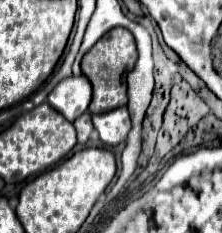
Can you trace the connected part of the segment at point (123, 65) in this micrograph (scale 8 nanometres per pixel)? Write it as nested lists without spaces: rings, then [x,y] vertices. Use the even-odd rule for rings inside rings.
[[[115,27],[109,33],[105,33],[85,55],[81,61],[81,71],[83,75],[89,77],[91,85],[93,85],[93,99],[89,105],[91,113],[103,113],[103,111],[111,111],[115,107],[123,107],[127,105],[127,85],[125,85],[125,73],[127,67],[135,67],[137,61],[137,47],[135,47],[135,39],[133,35],[123,29],[123,27]]]

